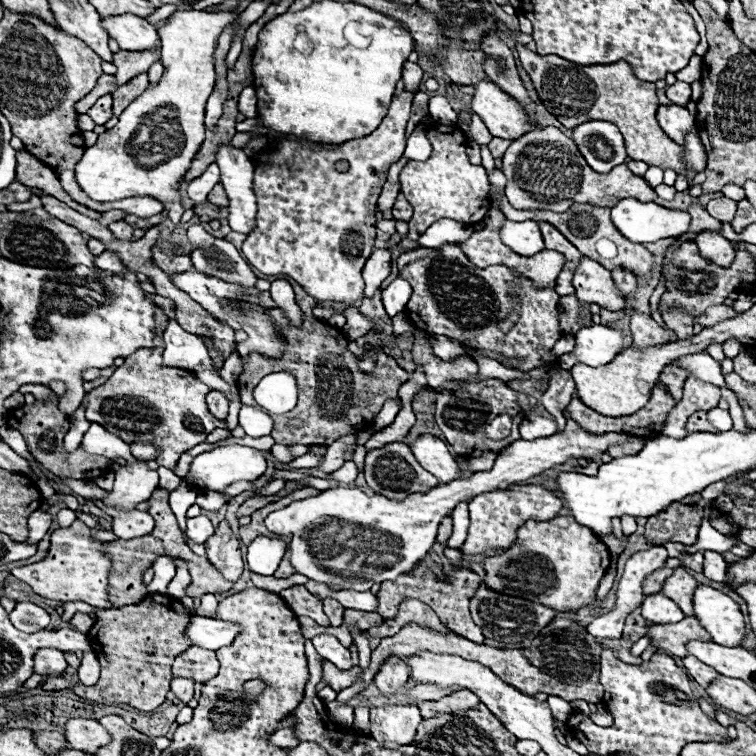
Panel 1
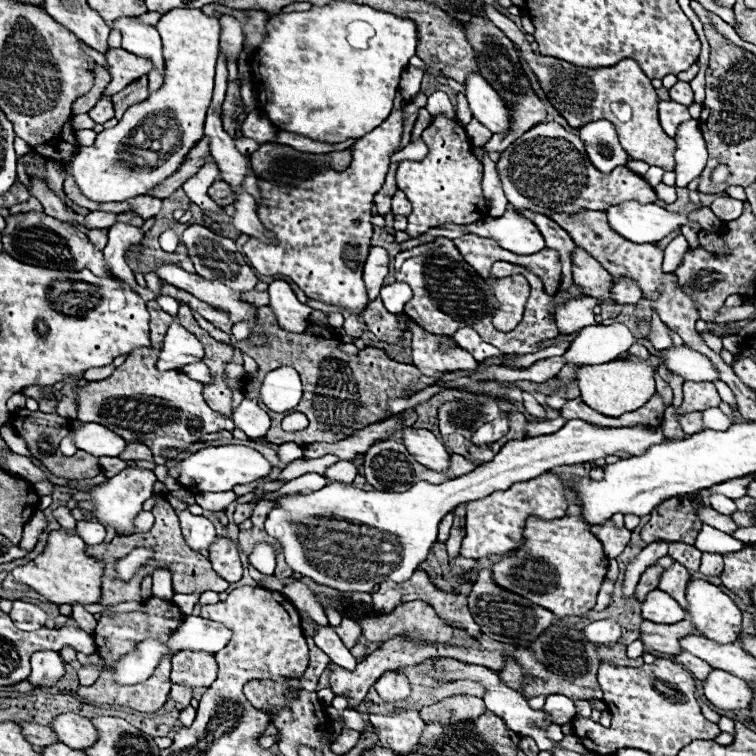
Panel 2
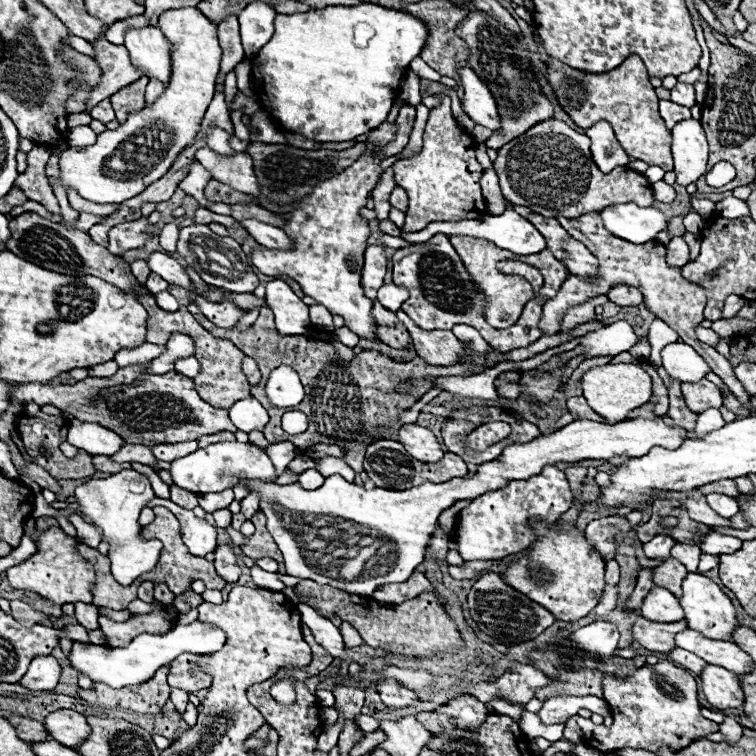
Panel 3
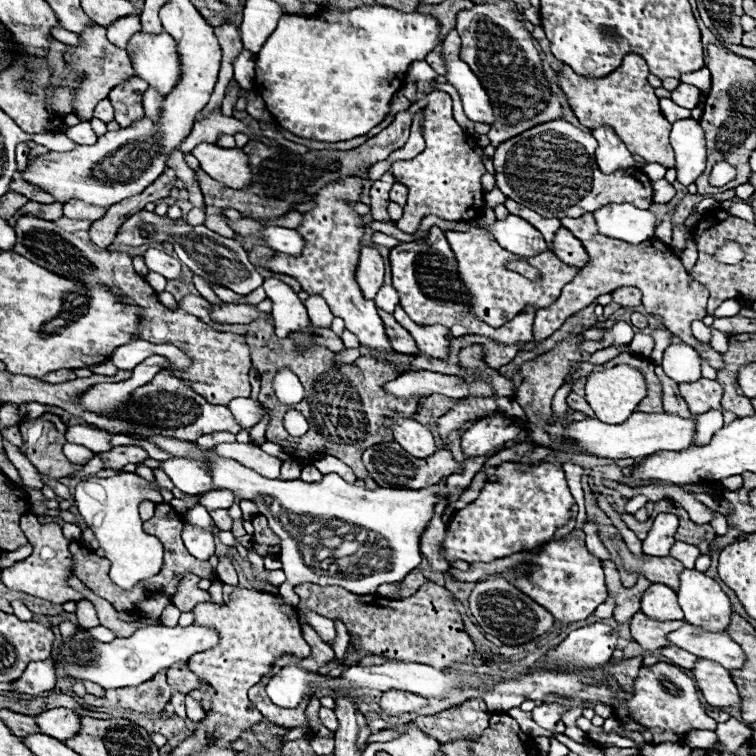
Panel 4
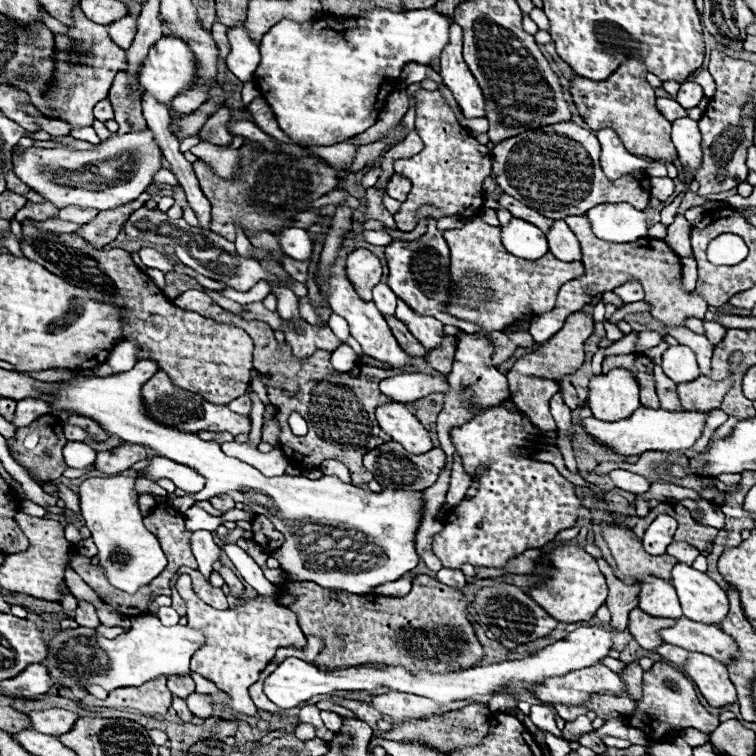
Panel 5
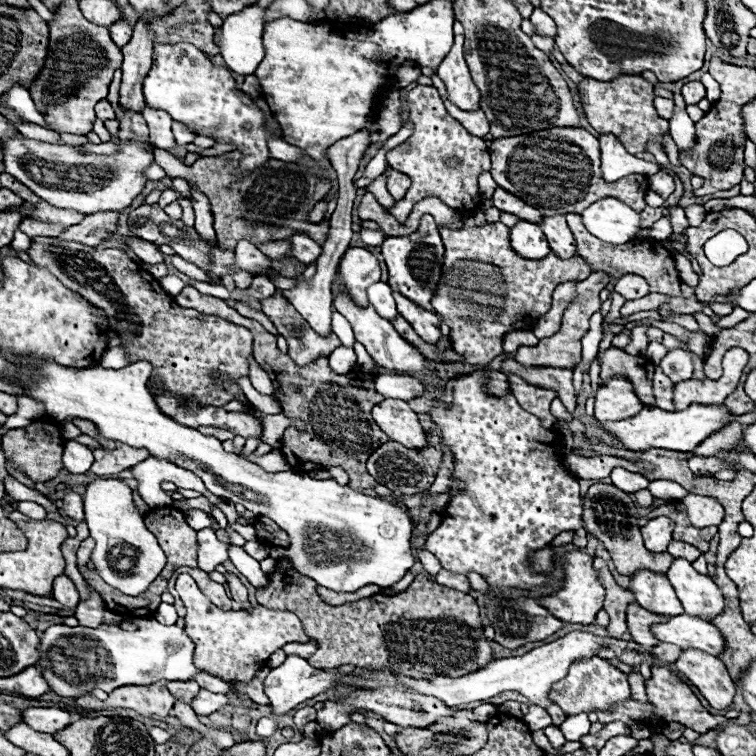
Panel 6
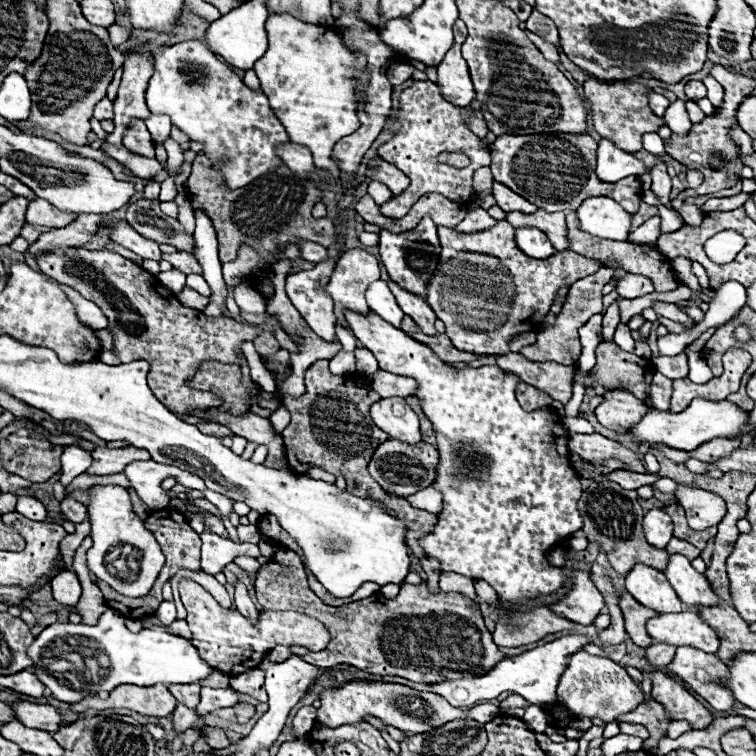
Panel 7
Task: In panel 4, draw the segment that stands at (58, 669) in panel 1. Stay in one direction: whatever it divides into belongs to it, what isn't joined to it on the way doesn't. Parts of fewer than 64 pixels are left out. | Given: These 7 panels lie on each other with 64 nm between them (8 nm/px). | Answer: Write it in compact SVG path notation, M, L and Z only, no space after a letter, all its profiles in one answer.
M50 658L40 662L30 662L24 674L16 682L12 682L12 686L18 688L22 694L32 694L32 696L52 690L56 686L54 662Z

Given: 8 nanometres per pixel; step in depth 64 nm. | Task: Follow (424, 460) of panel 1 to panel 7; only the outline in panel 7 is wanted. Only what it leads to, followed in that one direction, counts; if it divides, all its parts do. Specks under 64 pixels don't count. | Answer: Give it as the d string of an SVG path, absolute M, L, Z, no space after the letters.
M382 398L374 402L370 408L370 416L374 424L394 440L406 444L416 444L422 440L418 416L404 398Z

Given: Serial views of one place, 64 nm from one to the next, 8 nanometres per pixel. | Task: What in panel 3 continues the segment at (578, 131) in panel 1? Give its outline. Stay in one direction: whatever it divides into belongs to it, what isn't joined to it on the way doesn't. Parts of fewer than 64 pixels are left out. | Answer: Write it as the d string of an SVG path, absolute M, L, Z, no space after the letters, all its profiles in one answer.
M600 120L592 124L584 130L584 134L588 134L592 158L604 174L614 170L616 166L626 166L630 162L630 156L620 148L618 140L614 138L614 130L608 122Z

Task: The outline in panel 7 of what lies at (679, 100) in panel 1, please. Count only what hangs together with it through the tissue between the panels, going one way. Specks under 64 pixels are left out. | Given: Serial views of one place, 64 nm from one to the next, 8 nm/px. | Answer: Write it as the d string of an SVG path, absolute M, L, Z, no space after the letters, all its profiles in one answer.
M690 80L686 84L684 92L686 92L688 100L692 100L692 102L698 102L700 98L706 98L706 86L702 82L698 82L698 80Z

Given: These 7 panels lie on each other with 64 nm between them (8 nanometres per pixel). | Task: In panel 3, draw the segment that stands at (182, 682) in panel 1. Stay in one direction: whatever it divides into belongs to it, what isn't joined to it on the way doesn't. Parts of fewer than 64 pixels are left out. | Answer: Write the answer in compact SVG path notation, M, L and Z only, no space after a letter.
M172 690L170 692L170 700L174 702L176 710L182 714L186 710L186 704L188 704L188 692L186 690Z

